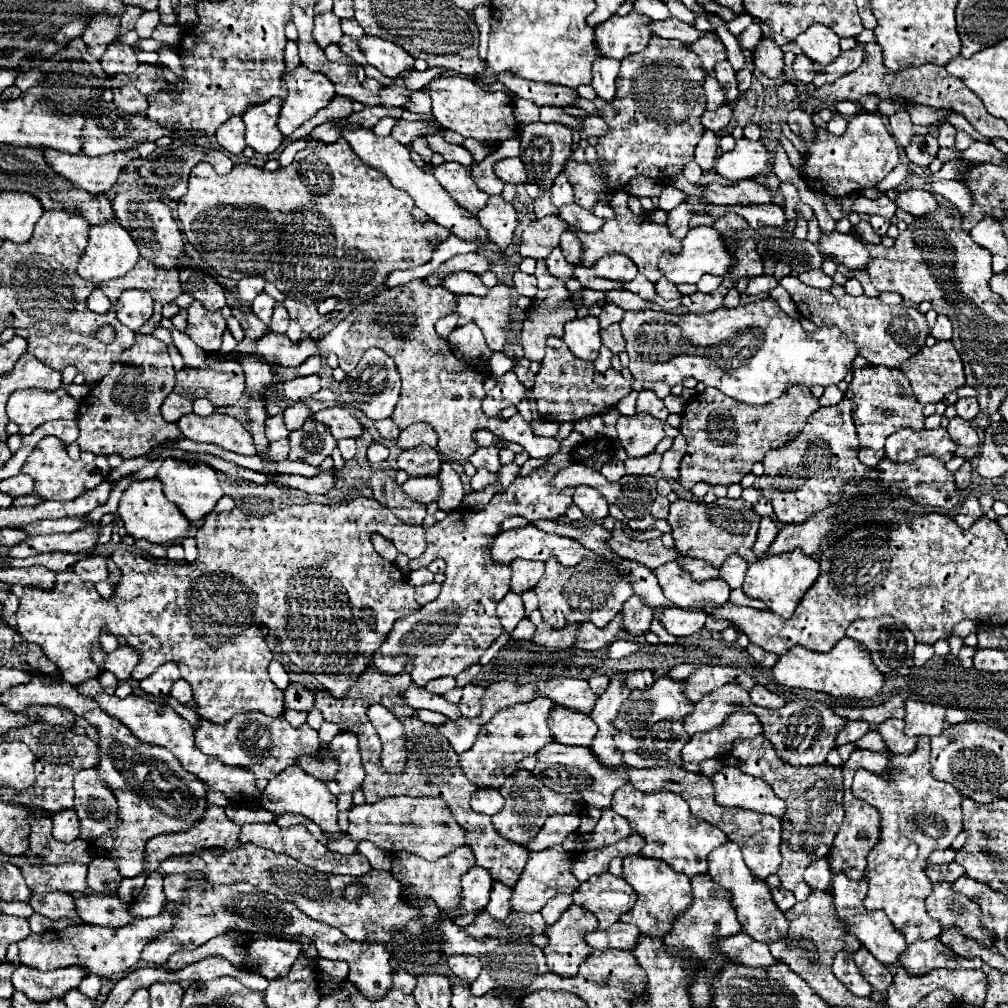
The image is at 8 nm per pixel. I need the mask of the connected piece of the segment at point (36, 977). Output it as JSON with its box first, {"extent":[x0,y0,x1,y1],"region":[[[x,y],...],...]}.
{"extent":[12,964,86,1002],"region":[[[20,964],[12,974],[12,984],[18,992],[26,994],[34,1002],[48,1002],[52,998],[62,998],[68,990],[78,988],[84,976],[86,972],[82,972],[82,968],[58,968],[40,972]]]}

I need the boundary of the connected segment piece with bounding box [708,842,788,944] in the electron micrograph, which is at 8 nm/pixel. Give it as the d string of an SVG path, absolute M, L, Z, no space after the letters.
M726 842L722 848L716 848L708 856L708 864L710 864L710 868L708 868L710 878L714 882L722 884L728 892L732 892L732 904L734 904L738 920L743 926L742 932L748 934L754 940L766 944L772 944L772 942L782 940L786 936L788 920L778 910L778 906L772 902L772 894L770 894L770 888L766 886L766 882L752 876L752 872L746 868L746 864L742 860L742 854L740 854L740 848L736 844Z

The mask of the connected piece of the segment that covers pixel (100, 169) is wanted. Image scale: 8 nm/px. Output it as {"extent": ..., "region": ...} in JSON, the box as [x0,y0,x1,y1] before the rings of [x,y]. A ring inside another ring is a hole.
{"extent":[44,150,140,194],"region":[[[58,150],[44,152],[46,160],[50,160],[50,166],[66,176],[72,184],[78,184],[80,188],[86,188],[88,192],[102,192],[106,194],[112,190],[114,184],[118,184],[120,172],[136,158],[140,158],[138,150],[130,152],[114,152],[104,156],[86,156],[86,154],[66,154]]]}

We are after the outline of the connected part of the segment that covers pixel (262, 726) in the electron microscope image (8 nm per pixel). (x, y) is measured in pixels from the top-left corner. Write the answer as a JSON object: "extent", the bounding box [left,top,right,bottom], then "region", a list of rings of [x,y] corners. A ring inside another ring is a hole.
{"extent":[196,712,318,780],"region":[[[246,712],[242,716],[234,716],[234,720],[226,722],[224,726],[206,724],[206,720],[200,720],[196,744],[204,754],[216,756],[222,764],[252,770],[256,778],[272,780],[288,766],[294,766],[300,756],[312,756],[318,750],[318,732],[308,724],[294,728],[284,716],[270,718],[262,716],[260,712]]]}

